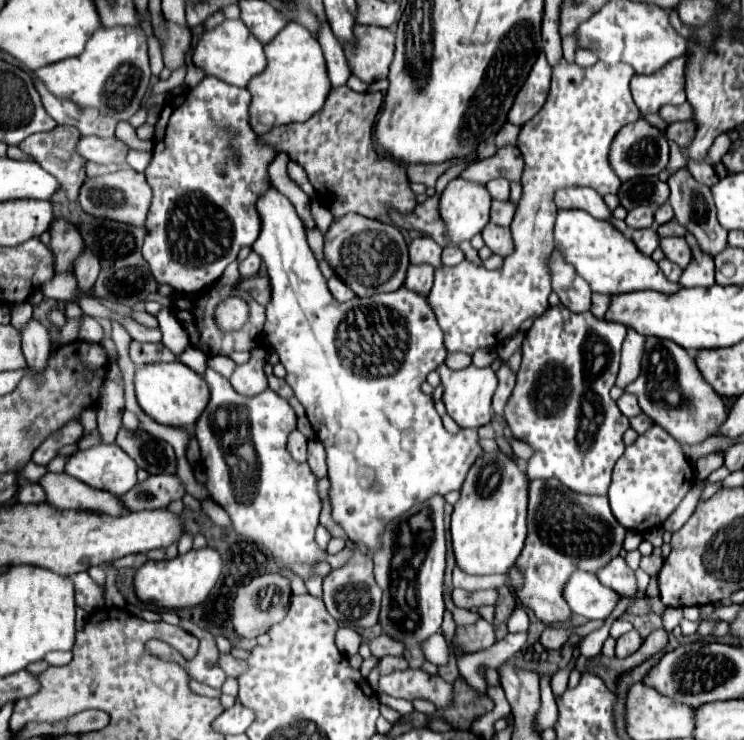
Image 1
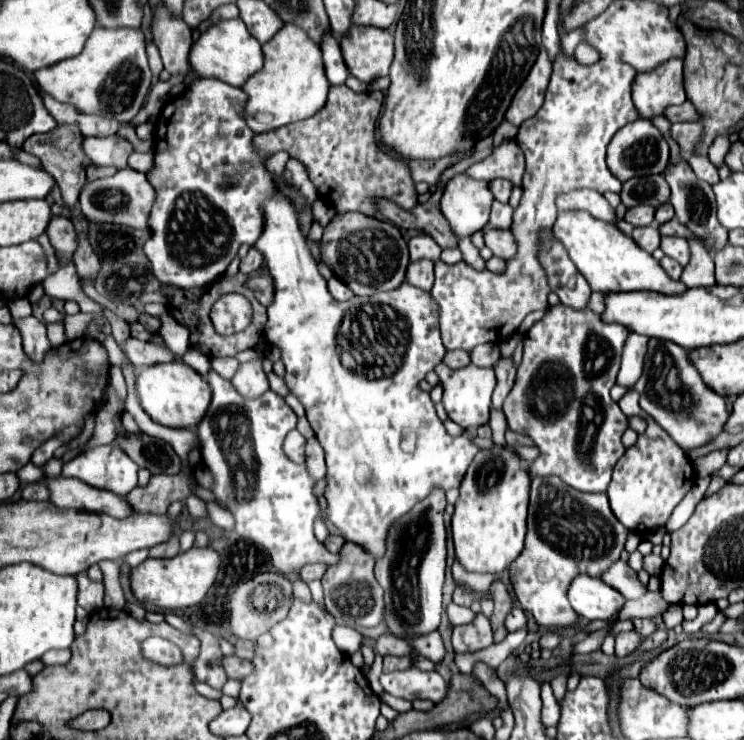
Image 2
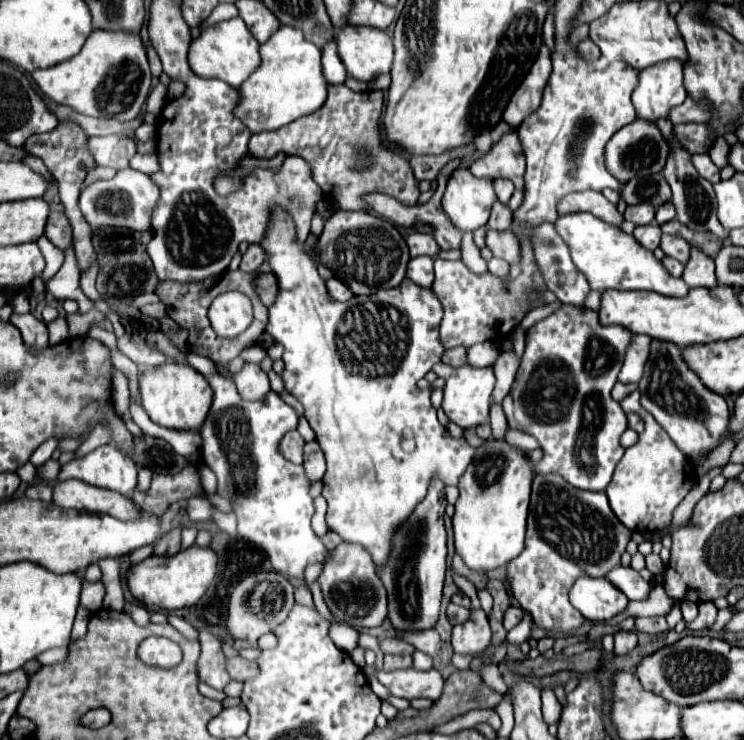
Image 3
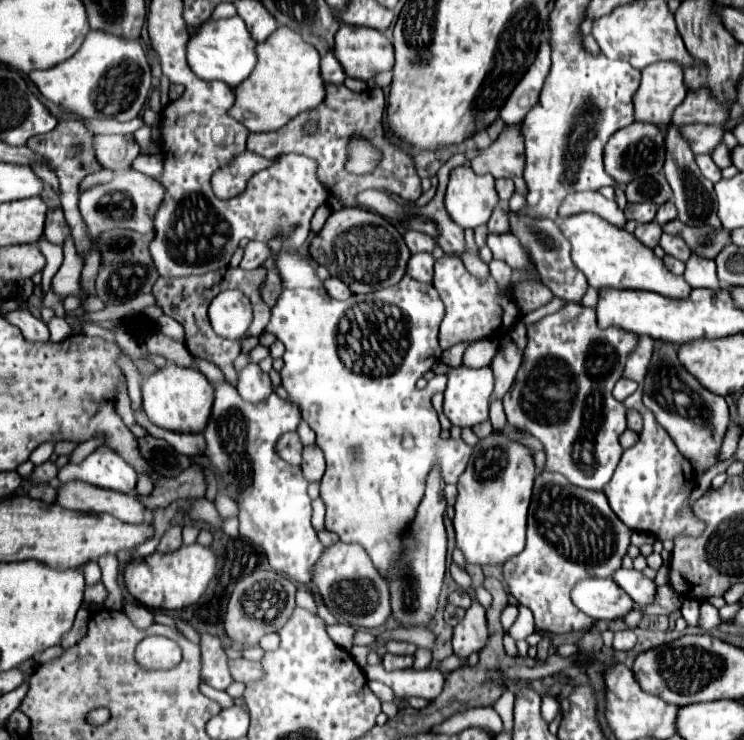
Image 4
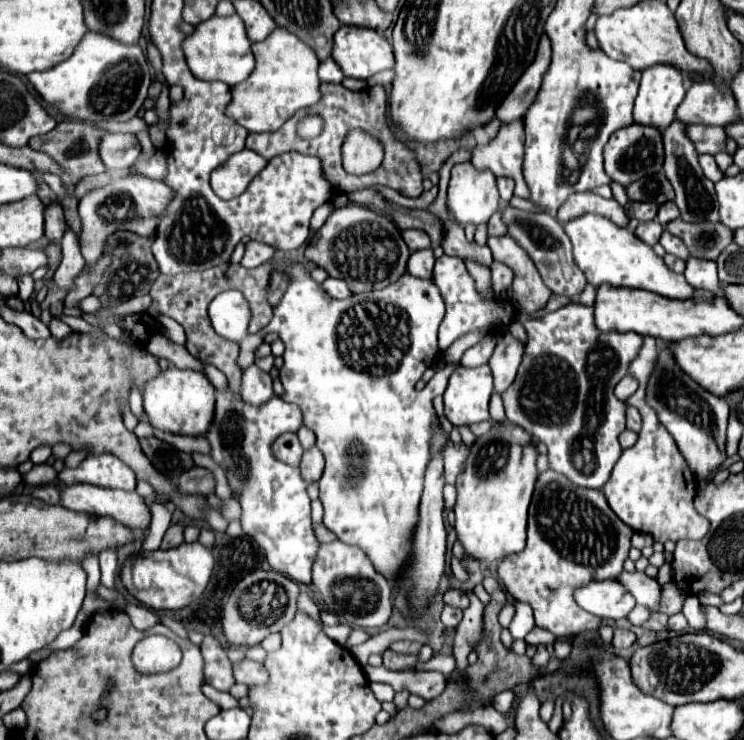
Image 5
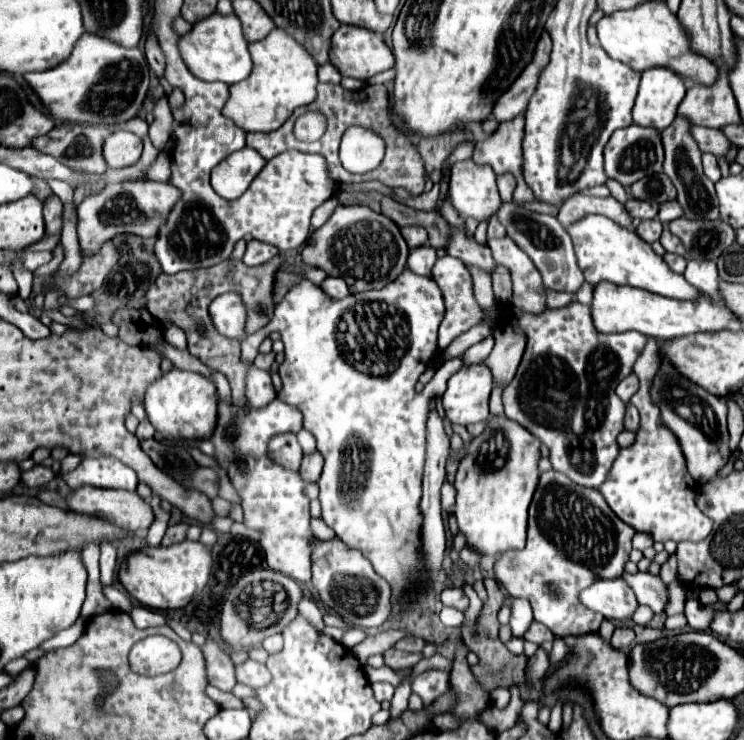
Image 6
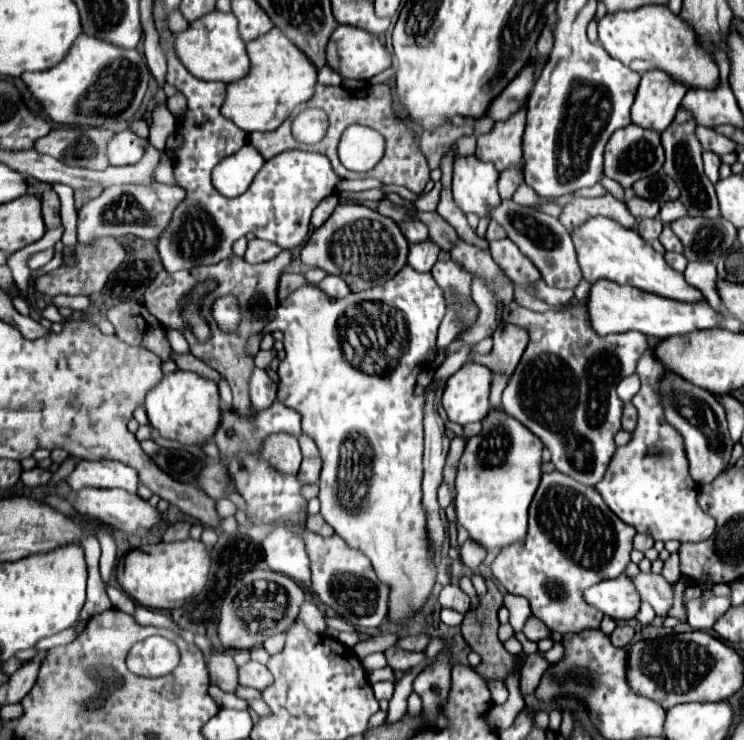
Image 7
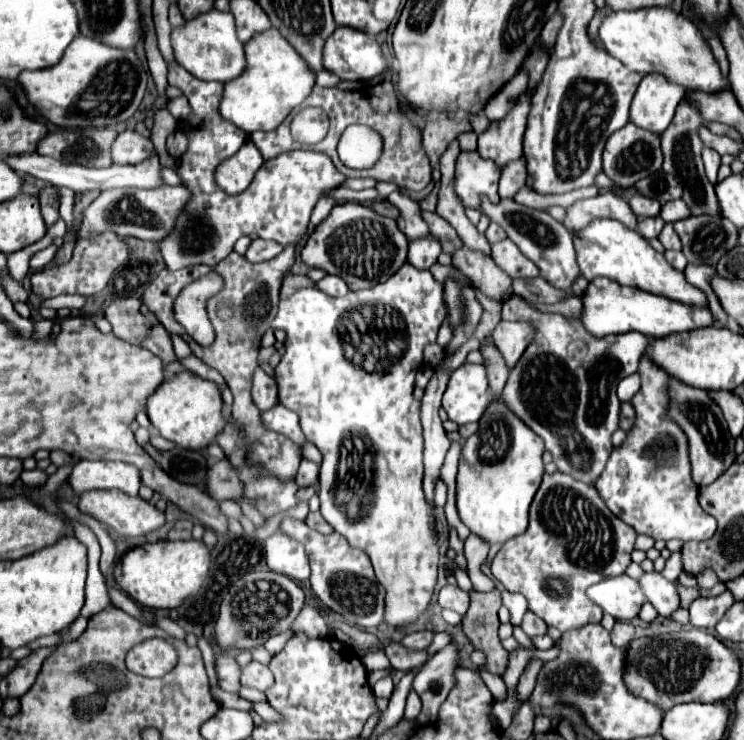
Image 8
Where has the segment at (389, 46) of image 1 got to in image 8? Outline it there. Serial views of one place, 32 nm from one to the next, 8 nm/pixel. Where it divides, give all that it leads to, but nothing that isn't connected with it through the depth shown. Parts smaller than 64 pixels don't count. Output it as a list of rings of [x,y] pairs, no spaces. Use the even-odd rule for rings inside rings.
[[[338,26],[324,46],[324,68],[338,74],[342,80],[370,80],[388,68],[388,60],[374,36],[350,26]]]

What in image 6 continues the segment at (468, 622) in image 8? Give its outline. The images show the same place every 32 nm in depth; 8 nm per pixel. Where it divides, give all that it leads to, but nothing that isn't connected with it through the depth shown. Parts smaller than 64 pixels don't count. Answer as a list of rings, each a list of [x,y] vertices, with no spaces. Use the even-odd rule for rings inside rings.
[[[490,588],[490,596],[488,600],[484,602],[484,608],[482,608],[482,614],[480,614],[480,620],[478,620],[478,626],[476,626],[476,632],[470,634],[466,630],[464,634],[464,640],[468,644],[468,648],[472,648],[476,654],[478,654],[478,664],[472,666],[472,674],[476,678],[476,682],[490,694],[492,690],[496,688],[510,688],[510,686],[516,686],[516,684],[526,684],[528,676],[526,676],[526,670],[528,670],[528,658],[526,656],[516,656],[512,654],[500,640],[498,640],[498,610],[502,608],[506,596],[500,588]]]

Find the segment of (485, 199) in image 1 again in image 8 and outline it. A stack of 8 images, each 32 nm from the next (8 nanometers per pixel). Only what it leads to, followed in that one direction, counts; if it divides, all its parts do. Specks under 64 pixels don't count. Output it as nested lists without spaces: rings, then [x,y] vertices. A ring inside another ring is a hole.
[[[462,152],[456,160],[454,192],[464,208],[480,212],[482,196],[486,196],[492,204],[500,200],[498,178],[500,168],[492,160],[482,160],[476,152]]]

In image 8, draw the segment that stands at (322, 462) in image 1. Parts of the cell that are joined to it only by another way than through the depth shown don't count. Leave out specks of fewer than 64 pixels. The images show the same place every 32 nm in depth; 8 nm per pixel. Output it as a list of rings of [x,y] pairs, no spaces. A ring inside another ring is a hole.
[[[302,460],[300,464],[300,470],[296,474],[296,482],[298,486],[310,486],[310,484],[318,484],[318,472],[320,472],[320,466],[314,464],[312,460]]]

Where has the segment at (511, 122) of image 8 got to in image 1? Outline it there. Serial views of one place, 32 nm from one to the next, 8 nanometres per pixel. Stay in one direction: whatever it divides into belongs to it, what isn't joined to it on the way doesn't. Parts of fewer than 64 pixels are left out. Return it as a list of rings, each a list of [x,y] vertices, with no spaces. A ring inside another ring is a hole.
[[[506,146],[506,148],[500,148],[492,158],[486,158],[468,166],[460,174],[460,178],[476,184],[486,184],[500,176],[506,180],[520,180],[522,168],[524,168],[524,160],[520,150]]]

